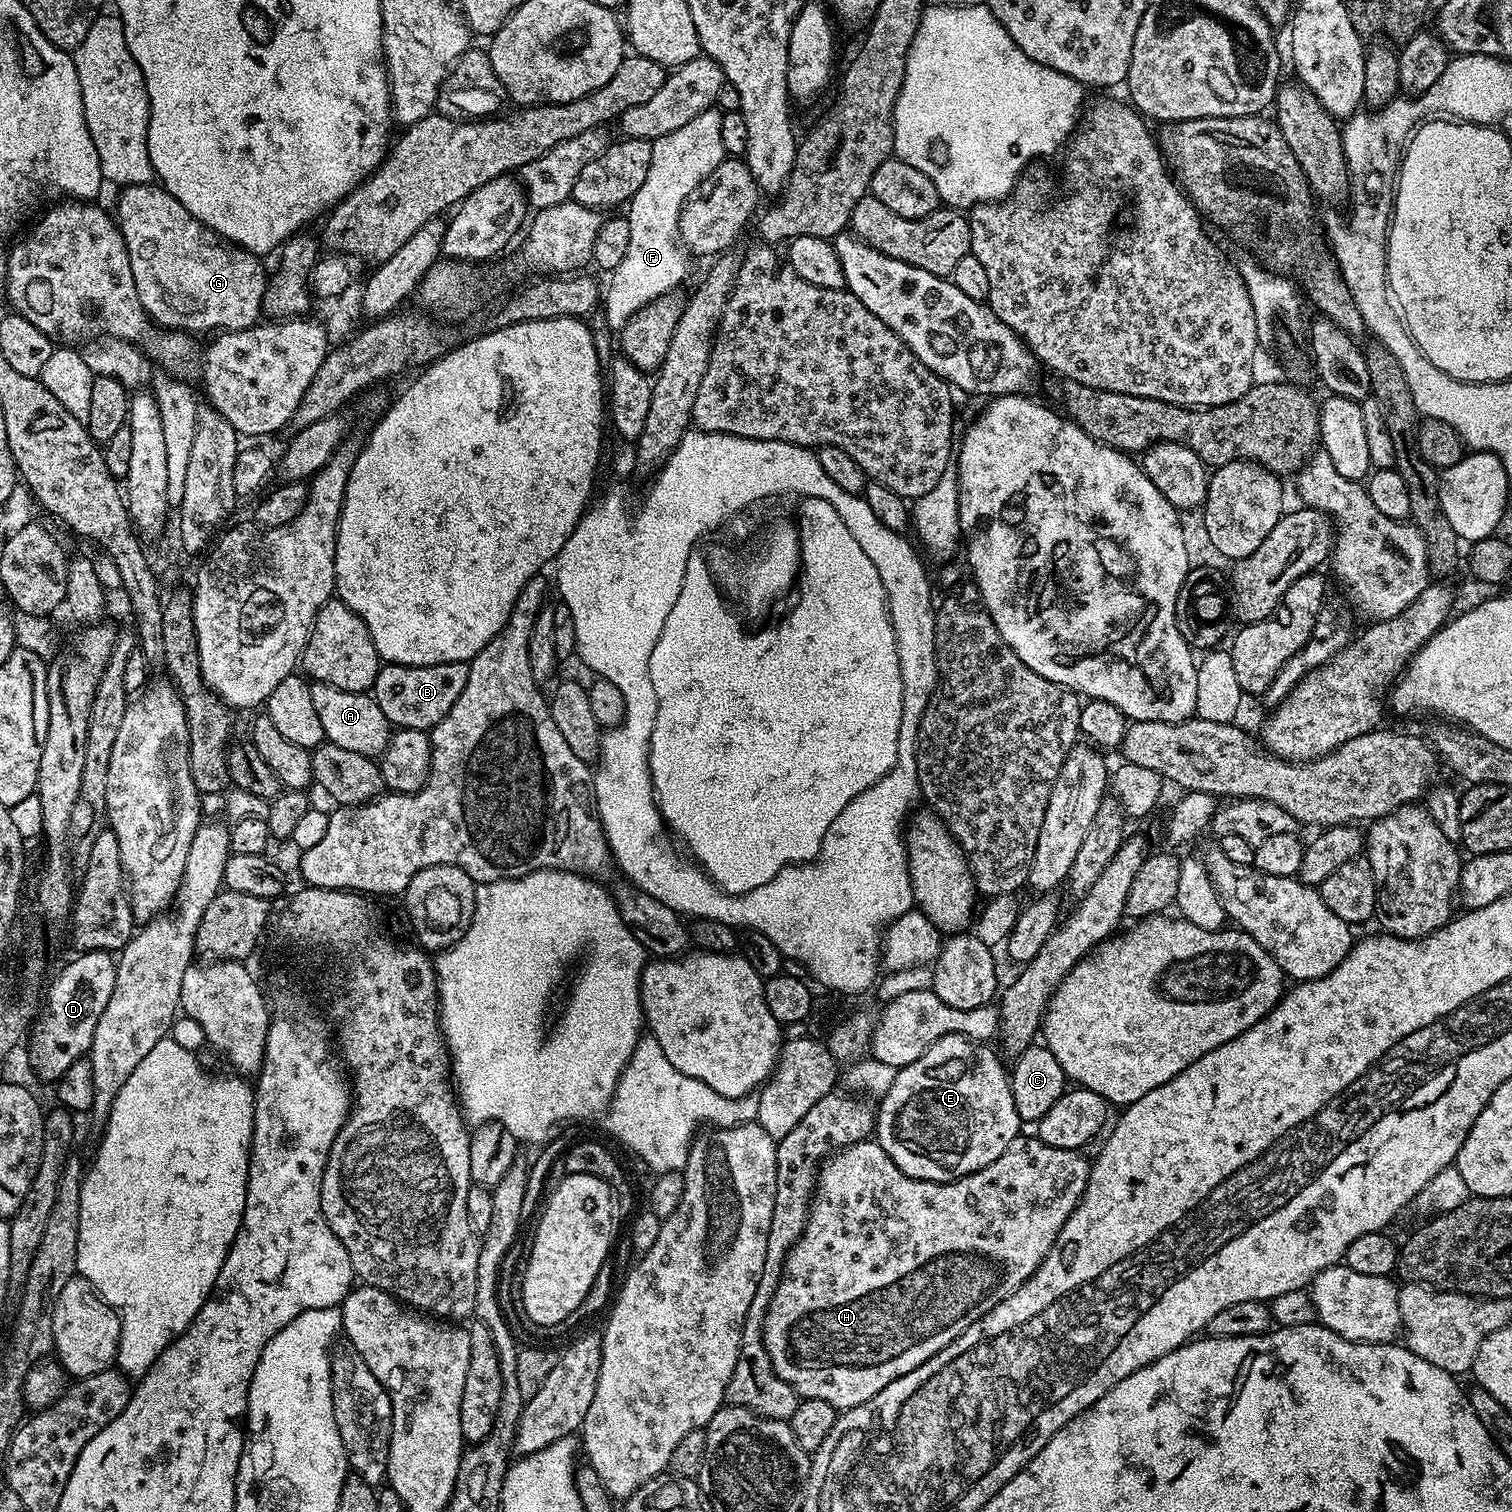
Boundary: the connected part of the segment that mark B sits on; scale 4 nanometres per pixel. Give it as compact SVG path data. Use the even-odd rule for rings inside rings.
M450 662L415 668L409 664L385 663L376 675L374 695L388 723L400 730L431 730L447 716L462 694L468 677L468 664Z

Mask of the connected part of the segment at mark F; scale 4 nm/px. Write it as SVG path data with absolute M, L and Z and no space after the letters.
M711 106L690 118L686 126L651 141L652 157L648 173L640 189L632 195L629 205L631 208L626 212L629 222L629 246L622 262L610 272L612 279L606 290L634 292L634 284L638 282L640 300L644 284L654 282L656 290L656 286L664 282L666 288L669 288L681 276L689 274L689 257L684 256L685 249L680 241L678 218L685 200L726 159L722 142L722 120L721 109Z

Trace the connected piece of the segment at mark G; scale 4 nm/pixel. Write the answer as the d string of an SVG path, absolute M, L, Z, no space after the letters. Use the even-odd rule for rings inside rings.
M156 182L130 185L120 196L118 220L129 249L140 252L132 269L153 317L167 310L168 296L181 296L193 308L192 316L200 328L249 329L261 319L266 285L261 257L225 242L167 188ZM152 264L156 265L152 268Z

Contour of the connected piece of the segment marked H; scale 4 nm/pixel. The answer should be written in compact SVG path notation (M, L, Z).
M872 1138L860 1140L856 1144L847 1144L845 1148L833 1151L820 1166L820 1174L816 1178L816 1191L808 1210L808 1224L788 1252L784 1263L784 1276L778 1282L778 1290L770 1302L768 1313L764 1315L764 1348L778 1378L782 1378L791 1388L797 1389L803 1399L830 1402L830 1406L837 1410L853 1408L874 1398L874 1394L890 1386L890 1382L922 1366L922 1362L926 1362L931 1356L938 1354L938 1350L942 1350L954 1338L958 1338L966 1327L966 1321L977 1311L975 1308L979 1304L987 1305L997 1295L995 1292L999 1288L1014 1290L1019 1284L1027 1282L1040 1269L1040 1263L1046 1258L1049 1250L1056 1245L1056 1239L1066 1218L1070 1218L1086 1190L1090 1171L1089 1157L1080 1156L1084 1154L1079 1151L1055 1148L1044 1144L1038 1138L1031 1139L1021 1139L1015 1146L1004 1151L997 1160L990 1162L990 1166L971 1172L961 1180L952 1180L949 1184L915 1180L902 1174L902 1170L894 1166L890 1154L886 1154L886 1150L882 1150L882 1146Z

